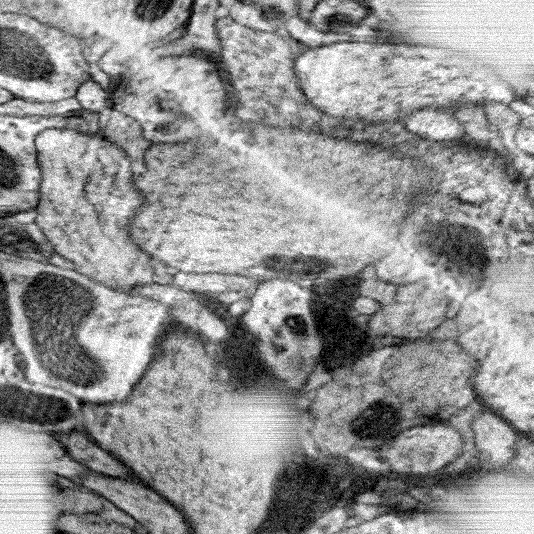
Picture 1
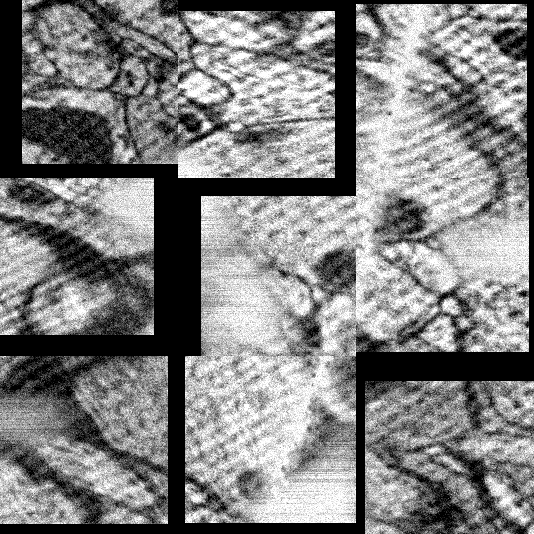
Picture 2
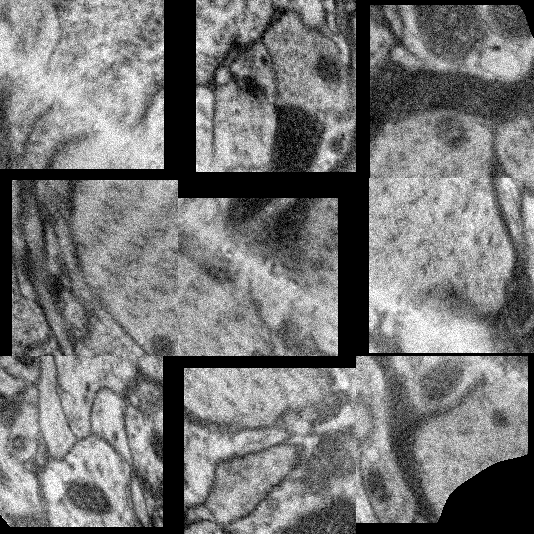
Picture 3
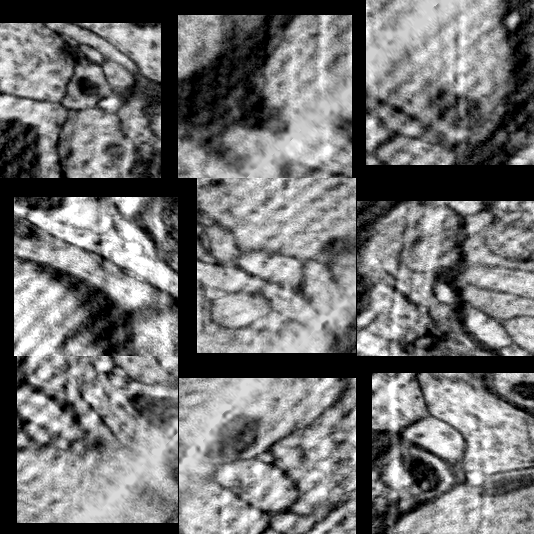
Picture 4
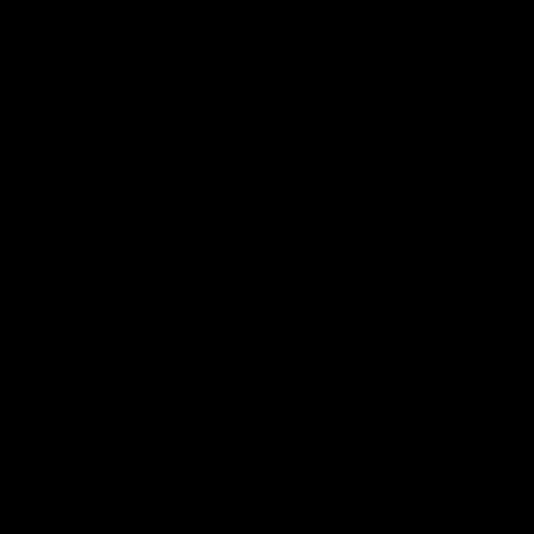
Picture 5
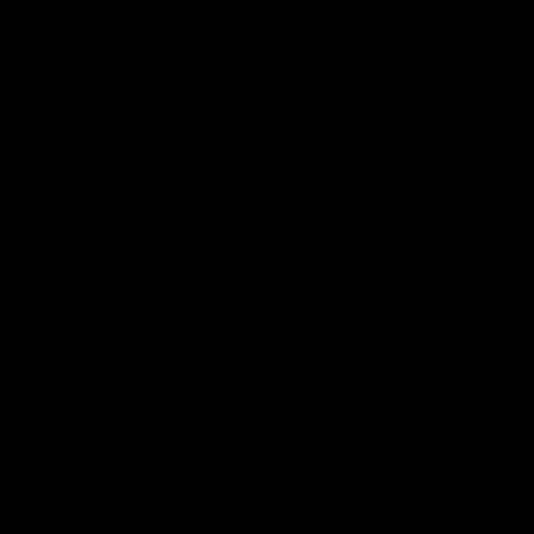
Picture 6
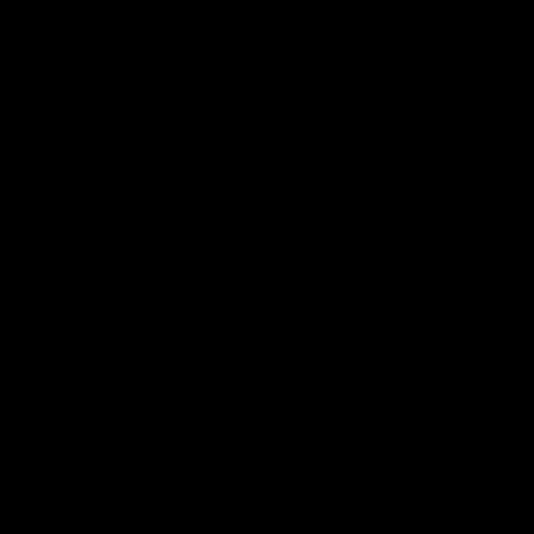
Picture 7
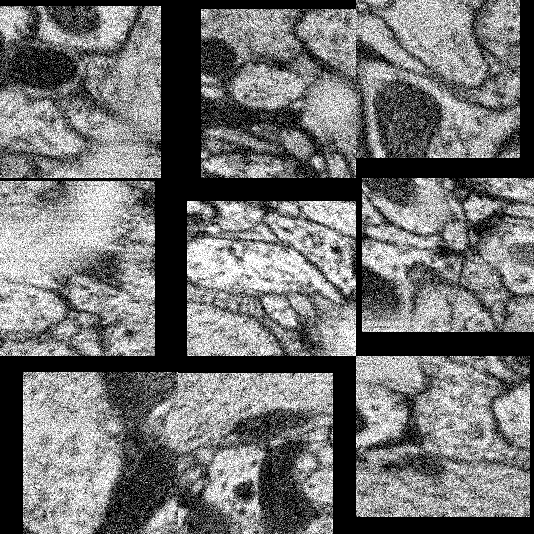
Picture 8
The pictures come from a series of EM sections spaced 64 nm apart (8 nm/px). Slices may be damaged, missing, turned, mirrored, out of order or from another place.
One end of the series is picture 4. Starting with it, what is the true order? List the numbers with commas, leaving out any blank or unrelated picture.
4, 2, 3, 8, 1

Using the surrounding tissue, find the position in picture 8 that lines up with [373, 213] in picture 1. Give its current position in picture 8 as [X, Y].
[3, 216]

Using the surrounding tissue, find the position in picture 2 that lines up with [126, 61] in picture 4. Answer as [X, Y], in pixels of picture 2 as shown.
[162, 49]

